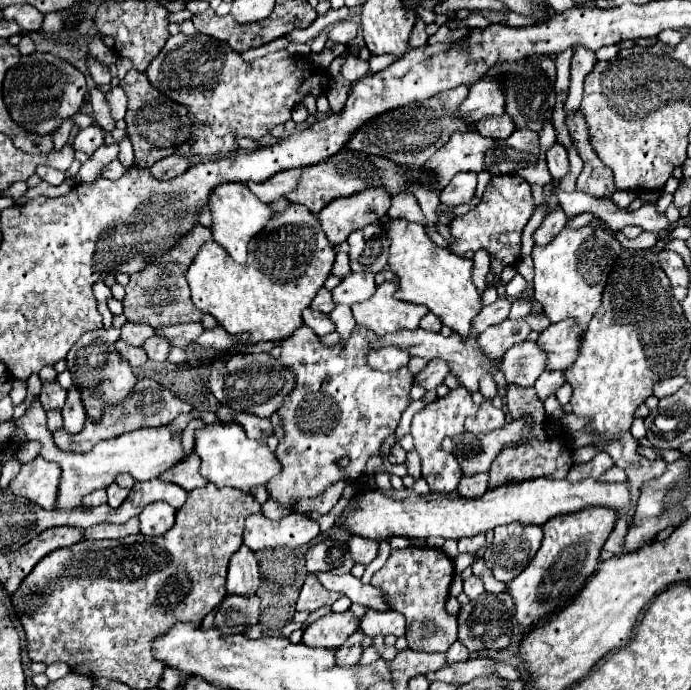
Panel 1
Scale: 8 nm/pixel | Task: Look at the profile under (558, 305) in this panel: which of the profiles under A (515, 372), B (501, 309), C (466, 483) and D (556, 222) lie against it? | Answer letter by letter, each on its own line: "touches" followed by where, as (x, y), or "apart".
A: apart
B: apart
C: apart
D: touches (553, 238)

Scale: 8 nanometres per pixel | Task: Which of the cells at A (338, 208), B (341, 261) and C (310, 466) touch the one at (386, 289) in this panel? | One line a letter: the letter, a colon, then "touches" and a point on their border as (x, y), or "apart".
A: apart
B: apart
C: touches (367, 328)

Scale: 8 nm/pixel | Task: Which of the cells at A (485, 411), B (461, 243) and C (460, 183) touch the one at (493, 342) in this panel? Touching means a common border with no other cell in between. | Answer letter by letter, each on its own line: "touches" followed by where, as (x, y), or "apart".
A: apart
B: apart
C: apart

